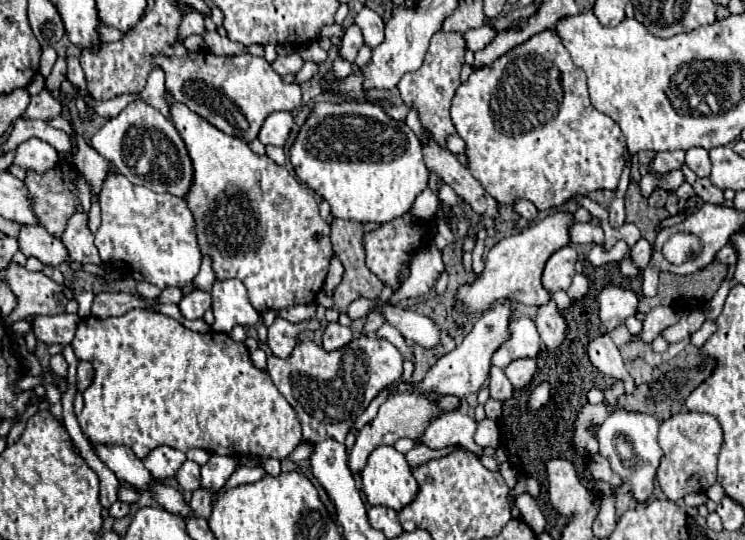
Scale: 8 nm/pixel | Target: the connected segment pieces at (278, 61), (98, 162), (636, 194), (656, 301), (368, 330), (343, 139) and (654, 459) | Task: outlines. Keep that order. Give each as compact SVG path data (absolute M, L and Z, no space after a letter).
M290 53L290 55L284 55L284 57L276 57L272 61L272 69L278 73L278 75L294 75L302 69L304 65L304 59L300 57L300 53Z
M78 127L78 137L76 139L78 139L78 153L74 157L76 169L84 173L88 185L92 187L92 193L98 193L100 187L102 187L102 181L106 177L106 171L108 171L110 161L106 161L100 153L96 153L90 147L90 143L82 135L82 129L80 127Z
M630 183L624 201L626 201L626 223L634 223L640 229L642 237L652 243L656 237L656 225L666 217L666 209L648 209L648 201L646 197L642 197L636 183Z
M718 261L692 275L672 275L670 271L662 271L656 297L642 299L638 311L648 313L658 305L678 305L680 295L686 295L690 299L710 301L718 291L720 283L724 281L724 275L726 275L726 265Z
M370 313L370 315L366 317L366 321L364 321L362 331L364 331L366 335L374 335L374 333L380 329L382 323L384 323L384 317L382 317L380 313Z
M368 101L350 103L316 103L296 141L290 147L290 163L300 181L306 181L324 201L330 203L332 215L358 223L386 223L410 211L418 193L428 185L428 169L422 159L420 141L414 131L404 123L388 117L384 109Z
M614 409L614 413L608 415L608 419L604 421L604 425L598 429L598 441L600 441L600 455L604 455L612 467L614 473L618 473L622 477L622 481L630 483L630 493L638 503L644 503L652 497L654 493L654 477L656 477L656 469L660 465L662 459L662 449L658 445L658 421L648 415L648 413L628 413L624 409Z

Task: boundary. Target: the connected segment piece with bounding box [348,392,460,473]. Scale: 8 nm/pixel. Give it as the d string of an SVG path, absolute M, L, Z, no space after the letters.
M404 392L396 393L388 398L379 408L378 413L370 423L366 423L360 429L360 435L356 437L356 443L348 455L348 465L352 469L352 473L362 471L362 467L366 465L368 455L380 447L380 445L394 445L396 439L400 437L410 437L410 439L420 439L420 435L424 435L424 427L428 427L428 423L432 423L432 419L456 411L460 407L460 399L454 395L442 397L440 401L430 401L424 395L418 393Z

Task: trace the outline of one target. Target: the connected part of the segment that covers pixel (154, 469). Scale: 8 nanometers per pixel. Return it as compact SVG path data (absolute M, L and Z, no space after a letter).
M158 447L154 449L146 459L144 459L144 467L148 467L150 475L158 481L164 481L168 477L174 477L176 471L180 469L180 465L186 461L186 455L178 449L172 447Z

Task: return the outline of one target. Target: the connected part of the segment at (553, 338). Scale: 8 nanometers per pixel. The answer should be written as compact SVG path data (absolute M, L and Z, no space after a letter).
M550 299L544 307L538 307L534 323L536 323L538 333L540 333L540 337L548 349L556 349L564 341L566 321L558 313L554 299Z

